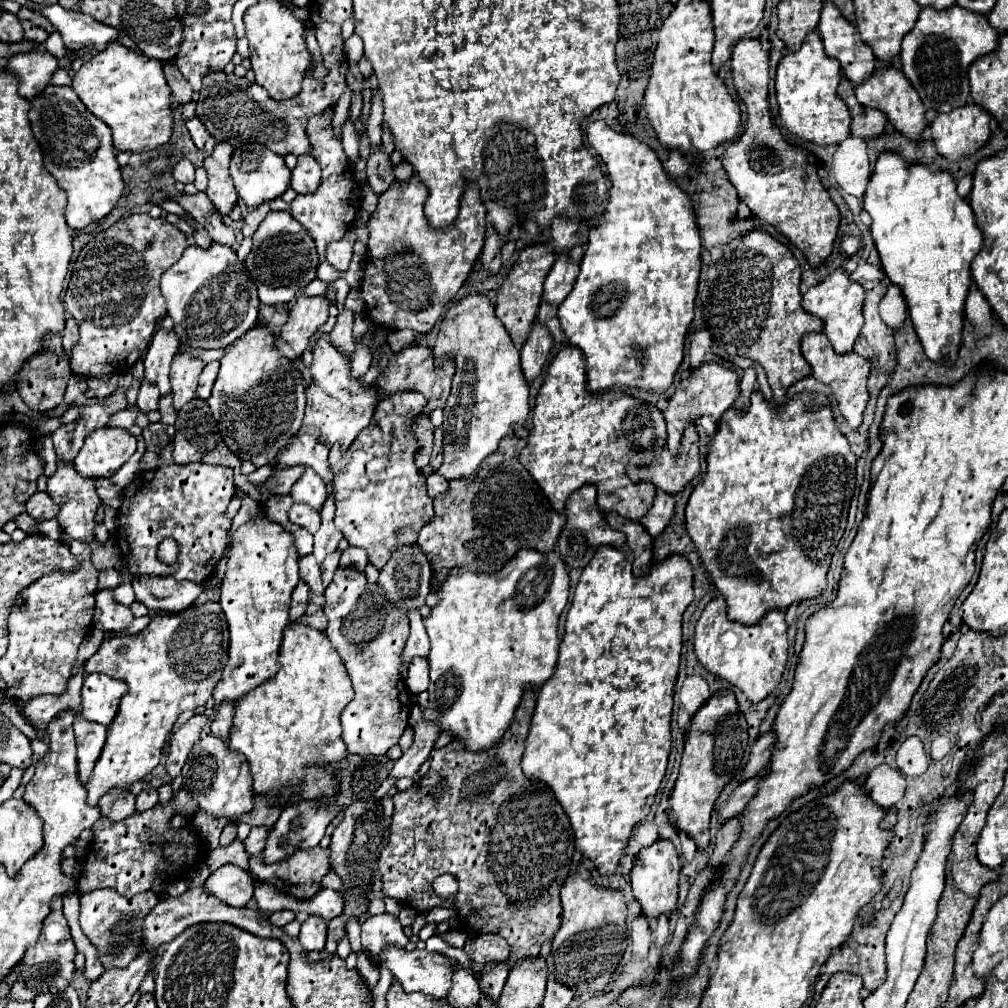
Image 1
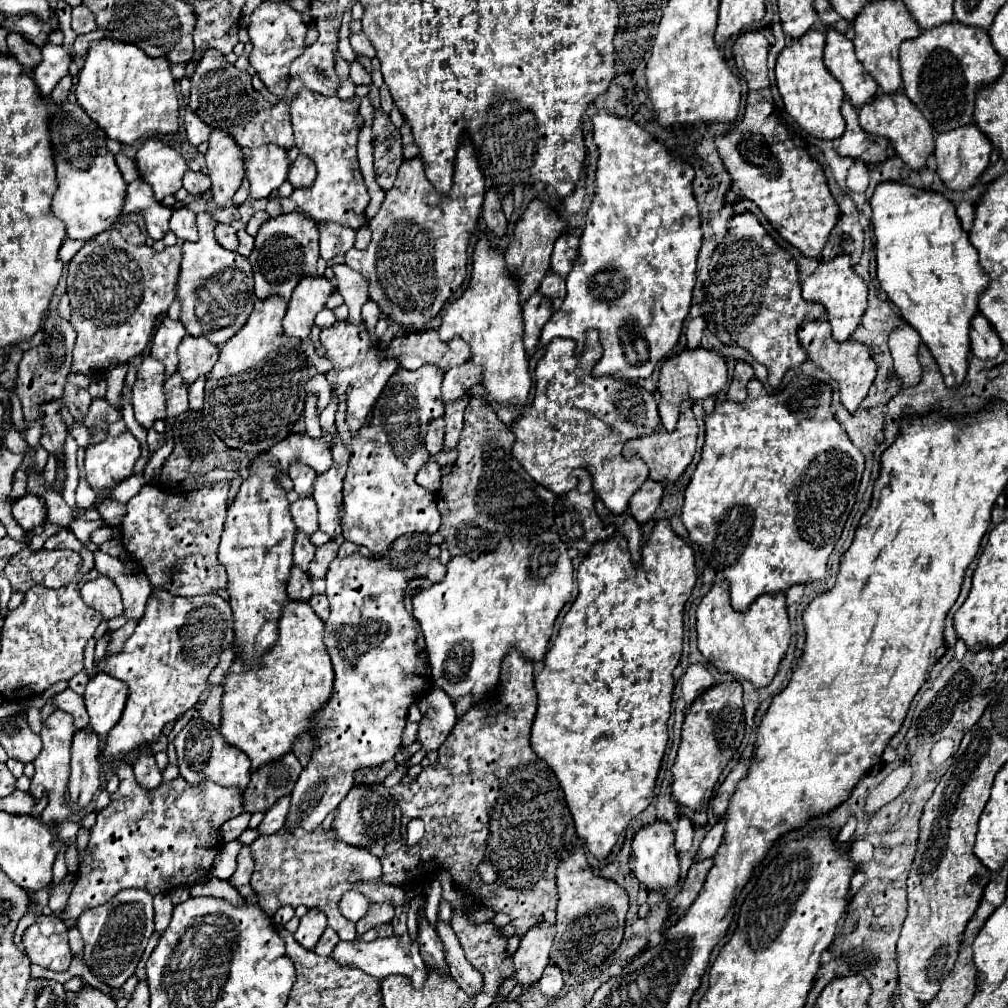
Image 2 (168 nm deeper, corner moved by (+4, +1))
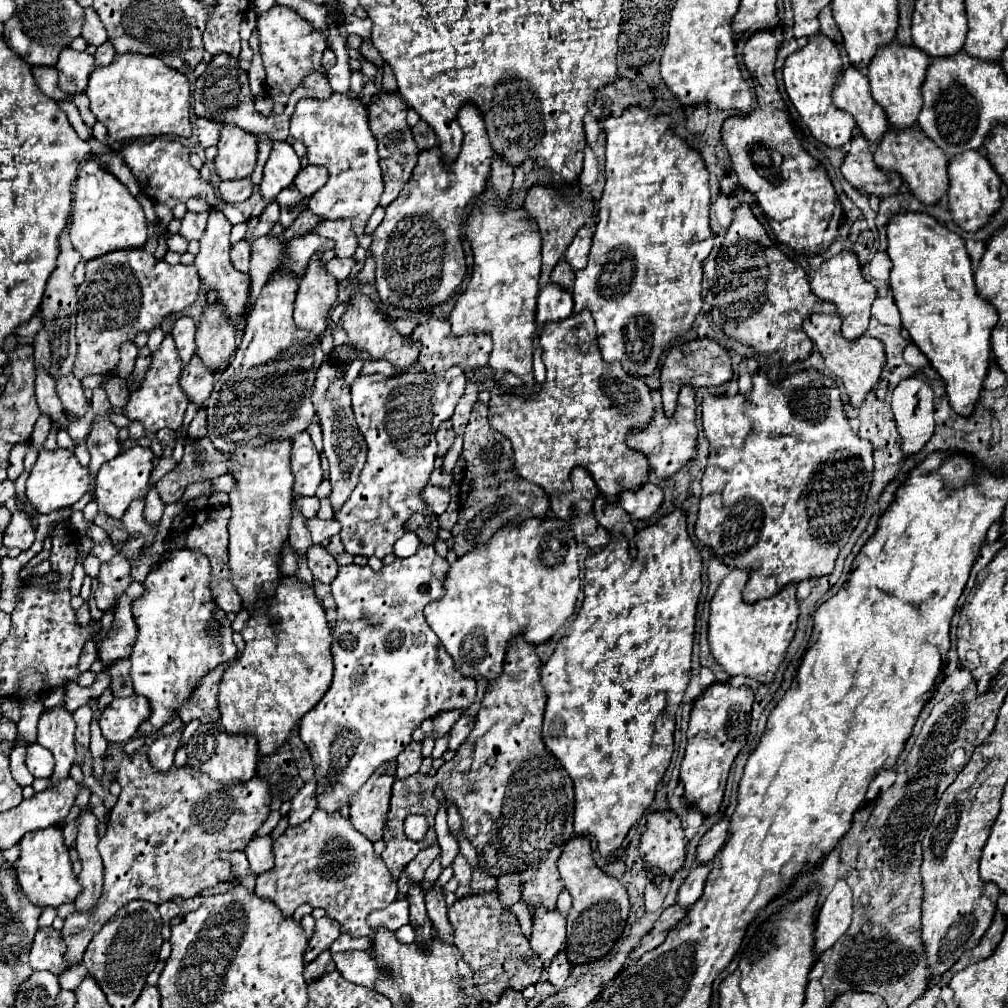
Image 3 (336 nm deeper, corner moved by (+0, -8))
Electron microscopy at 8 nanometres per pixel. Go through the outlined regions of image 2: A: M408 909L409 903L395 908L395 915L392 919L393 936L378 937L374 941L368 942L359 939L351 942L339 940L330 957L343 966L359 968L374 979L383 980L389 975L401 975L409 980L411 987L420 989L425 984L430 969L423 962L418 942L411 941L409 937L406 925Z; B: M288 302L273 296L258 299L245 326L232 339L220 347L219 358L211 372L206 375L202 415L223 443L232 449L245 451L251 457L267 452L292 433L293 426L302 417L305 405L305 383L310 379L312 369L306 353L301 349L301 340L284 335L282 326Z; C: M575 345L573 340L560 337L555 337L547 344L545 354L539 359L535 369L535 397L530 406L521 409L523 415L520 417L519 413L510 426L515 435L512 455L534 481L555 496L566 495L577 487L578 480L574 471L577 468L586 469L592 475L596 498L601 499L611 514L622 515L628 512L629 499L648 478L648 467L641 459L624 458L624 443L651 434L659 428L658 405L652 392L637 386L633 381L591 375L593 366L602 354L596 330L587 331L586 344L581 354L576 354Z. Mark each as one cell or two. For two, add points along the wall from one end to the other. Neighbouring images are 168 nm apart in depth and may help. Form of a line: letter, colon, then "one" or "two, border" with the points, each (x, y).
A: one
B: one
C: one

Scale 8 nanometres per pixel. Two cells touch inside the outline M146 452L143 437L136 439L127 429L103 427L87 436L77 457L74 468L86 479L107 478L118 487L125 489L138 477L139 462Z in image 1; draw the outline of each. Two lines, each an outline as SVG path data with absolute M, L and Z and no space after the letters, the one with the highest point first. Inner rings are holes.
M103 427L87 436L74 468L86 479L109 479L132 458L138 439L127 429Z
M139 437L138 439L138 448L135 453L132 454L132 458L128 460L126 464L124 464L119 471L117 471L116 475L111 475L109 480L112 484L115 484L118 487L125 489L130 483L138 477L139 470L139 462L142 459L143 455L146 452L146 443L143 437Z

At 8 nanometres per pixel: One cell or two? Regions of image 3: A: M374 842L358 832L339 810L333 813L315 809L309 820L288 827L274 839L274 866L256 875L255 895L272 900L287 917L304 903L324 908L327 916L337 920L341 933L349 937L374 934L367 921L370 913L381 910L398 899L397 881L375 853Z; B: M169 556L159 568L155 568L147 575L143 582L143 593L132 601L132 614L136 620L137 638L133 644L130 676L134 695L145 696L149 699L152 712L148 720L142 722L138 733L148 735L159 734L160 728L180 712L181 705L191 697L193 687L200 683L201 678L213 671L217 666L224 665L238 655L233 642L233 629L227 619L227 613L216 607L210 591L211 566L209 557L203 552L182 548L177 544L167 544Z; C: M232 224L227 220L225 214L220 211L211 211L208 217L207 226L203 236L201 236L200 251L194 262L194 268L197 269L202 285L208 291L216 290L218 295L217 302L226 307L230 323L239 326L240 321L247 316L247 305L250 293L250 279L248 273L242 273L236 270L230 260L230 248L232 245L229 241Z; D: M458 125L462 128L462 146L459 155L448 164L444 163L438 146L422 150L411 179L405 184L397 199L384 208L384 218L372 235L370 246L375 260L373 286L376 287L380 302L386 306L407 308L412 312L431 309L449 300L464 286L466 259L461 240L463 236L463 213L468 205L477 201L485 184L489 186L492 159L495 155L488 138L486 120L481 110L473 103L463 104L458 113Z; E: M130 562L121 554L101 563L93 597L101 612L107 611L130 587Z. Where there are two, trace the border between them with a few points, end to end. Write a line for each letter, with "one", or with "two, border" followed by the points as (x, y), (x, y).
A: one
B: one
C: one
D: one
E: one

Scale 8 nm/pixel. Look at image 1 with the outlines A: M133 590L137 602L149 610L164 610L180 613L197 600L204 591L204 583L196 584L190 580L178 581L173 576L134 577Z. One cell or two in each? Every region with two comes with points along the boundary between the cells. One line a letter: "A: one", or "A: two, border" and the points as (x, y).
A: one

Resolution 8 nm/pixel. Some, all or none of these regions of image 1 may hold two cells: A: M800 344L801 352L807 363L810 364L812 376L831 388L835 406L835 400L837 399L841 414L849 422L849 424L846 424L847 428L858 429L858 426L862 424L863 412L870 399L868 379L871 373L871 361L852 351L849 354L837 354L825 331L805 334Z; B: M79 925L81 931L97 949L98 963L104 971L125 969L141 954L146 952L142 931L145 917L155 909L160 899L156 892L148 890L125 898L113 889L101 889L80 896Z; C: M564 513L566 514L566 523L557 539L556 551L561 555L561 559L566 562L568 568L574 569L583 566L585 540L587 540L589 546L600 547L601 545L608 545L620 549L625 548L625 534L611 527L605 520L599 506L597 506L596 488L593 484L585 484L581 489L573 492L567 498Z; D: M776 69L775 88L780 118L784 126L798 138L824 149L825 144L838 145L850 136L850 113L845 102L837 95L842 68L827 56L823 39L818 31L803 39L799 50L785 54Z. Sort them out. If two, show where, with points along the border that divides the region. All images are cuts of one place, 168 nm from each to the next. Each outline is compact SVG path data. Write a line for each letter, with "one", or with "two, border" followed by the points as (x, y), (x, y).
A: one
B: one
C: one
D: one

